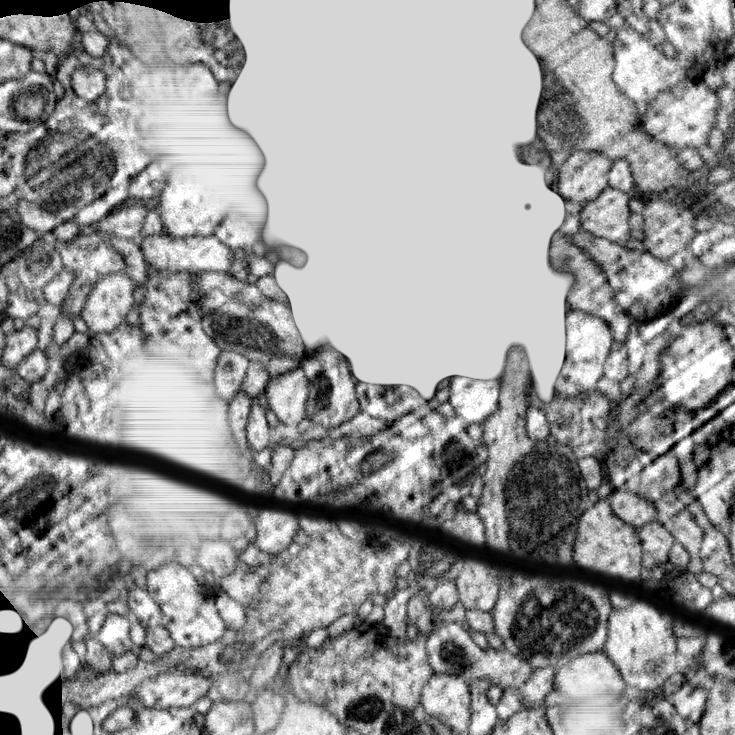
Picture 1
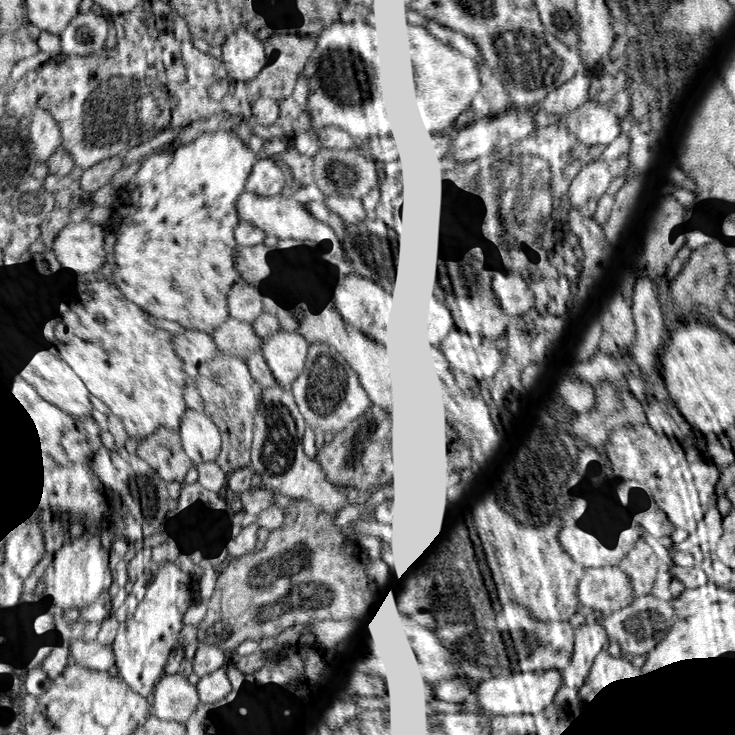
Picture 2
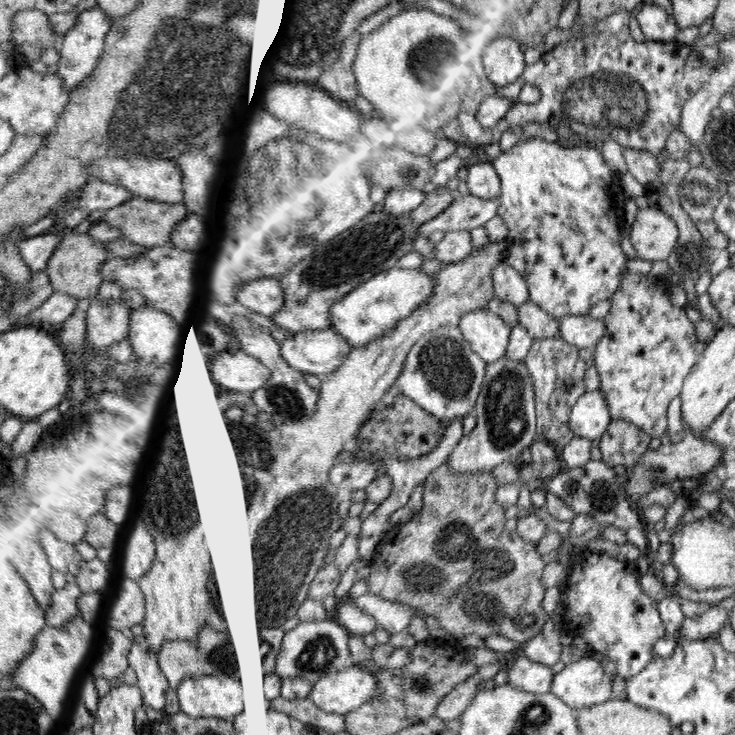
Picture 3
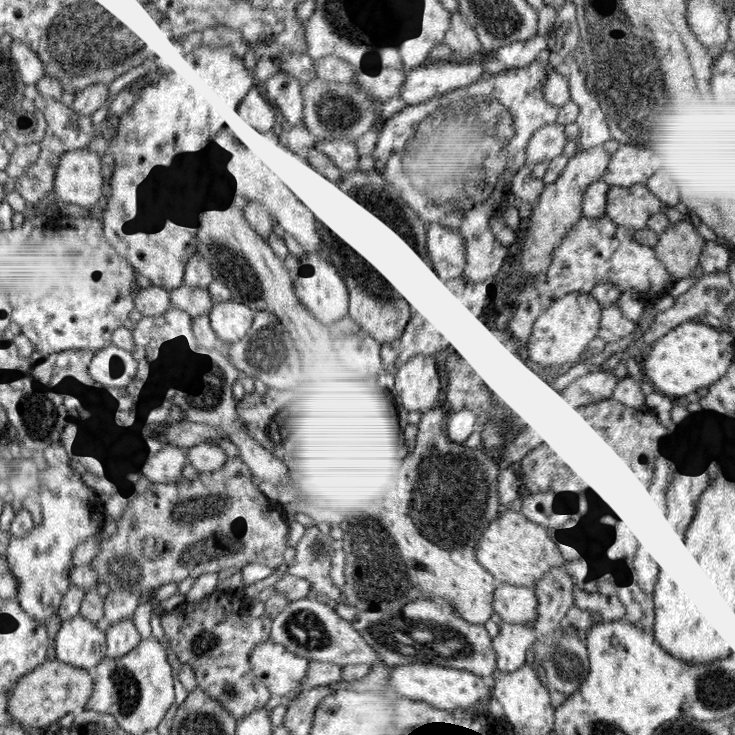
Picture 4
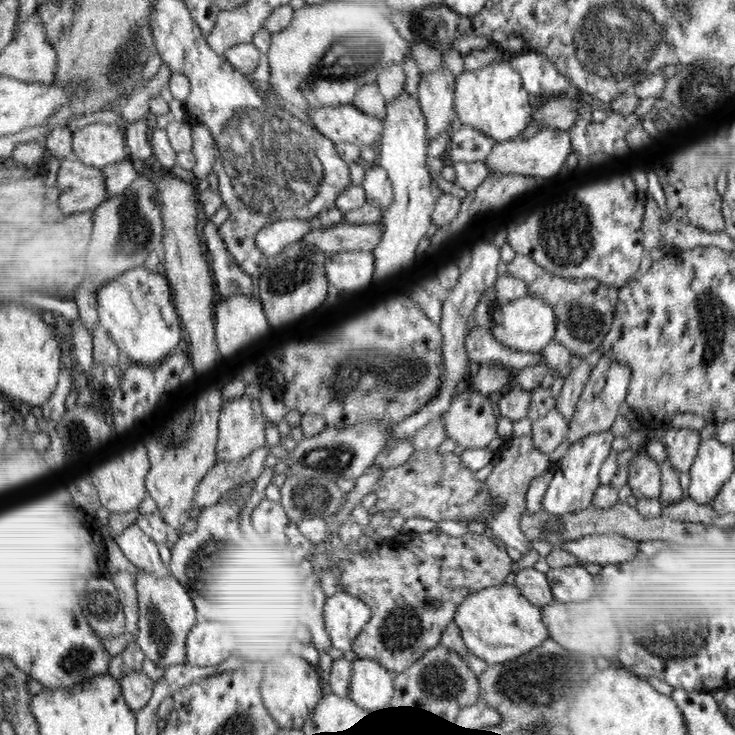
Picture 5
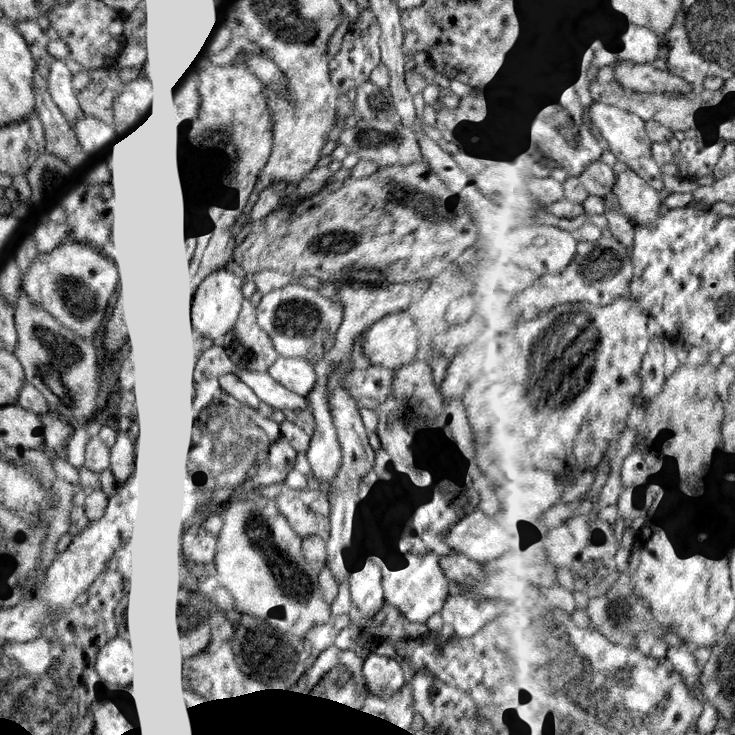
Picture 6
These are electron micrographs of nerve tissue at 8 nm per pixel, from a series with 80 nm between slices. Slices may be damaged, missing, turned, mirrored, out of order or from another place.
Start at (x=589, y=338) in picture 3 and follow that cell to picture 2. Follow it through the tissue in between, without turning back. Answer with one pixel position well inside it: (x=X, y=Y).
(x=194, y=346)

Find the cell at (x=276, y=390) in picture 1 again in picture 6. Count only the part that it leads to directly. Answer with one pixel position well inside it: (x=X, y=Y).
(x=388, y=342)

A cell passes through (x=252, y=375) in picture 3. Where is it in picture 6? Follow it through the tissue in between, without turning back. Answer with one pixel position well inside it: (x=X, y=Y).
(x=212, y=311)

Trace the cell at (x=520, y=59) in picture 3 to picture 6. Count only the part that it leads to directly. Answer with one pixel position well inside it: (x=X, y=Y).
(x=382, y=674)

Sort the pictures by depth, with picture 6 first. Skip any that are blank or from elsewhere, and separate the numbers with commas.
6, 5, 1, 4, 2, 3

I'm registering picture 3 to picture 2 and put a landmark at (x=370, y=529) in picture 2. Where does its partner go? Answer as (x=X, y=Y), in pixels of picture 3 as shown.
(x=390, y=506)

